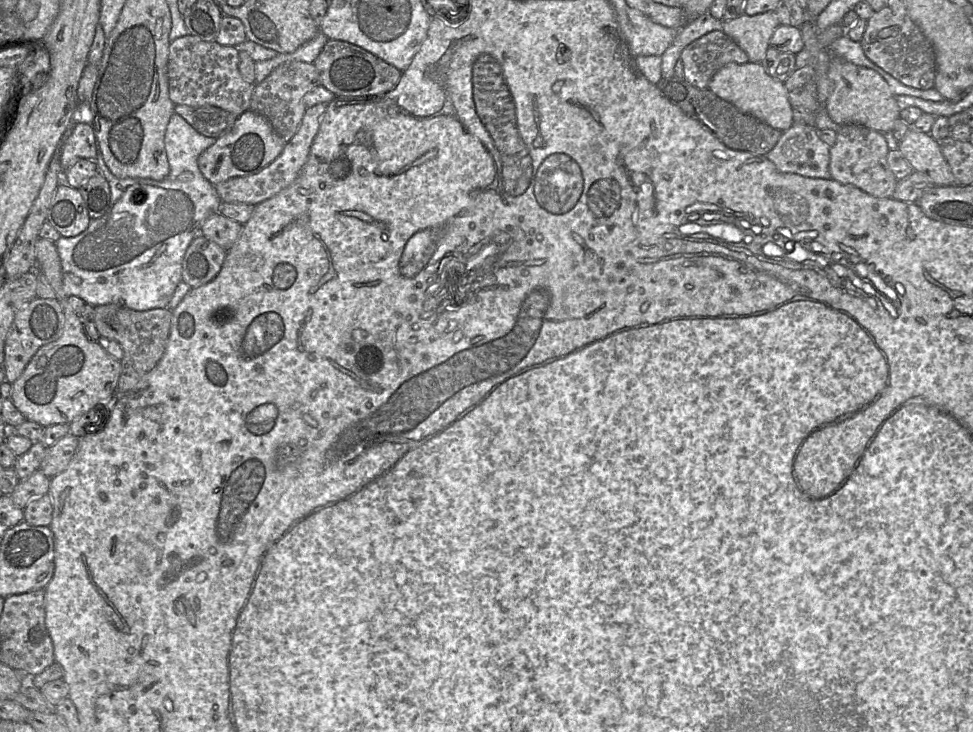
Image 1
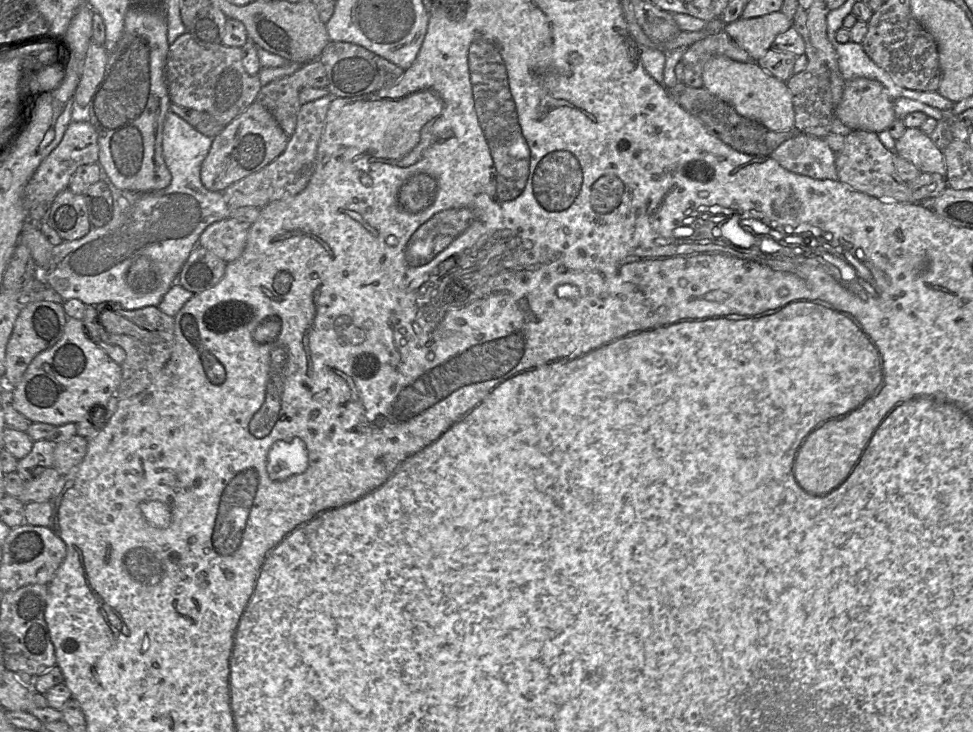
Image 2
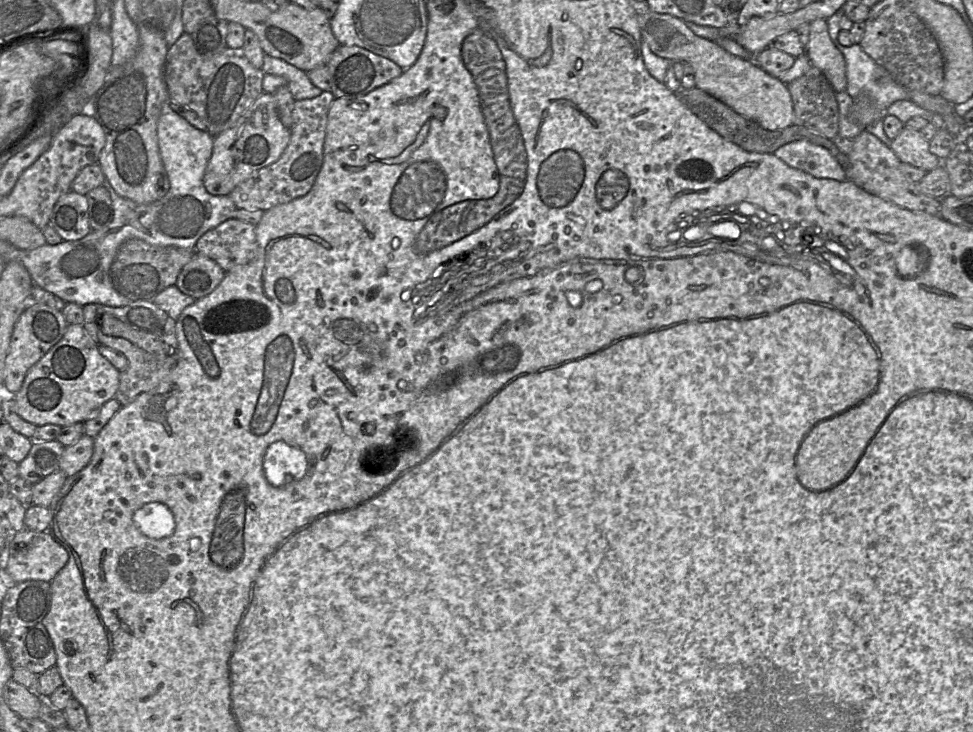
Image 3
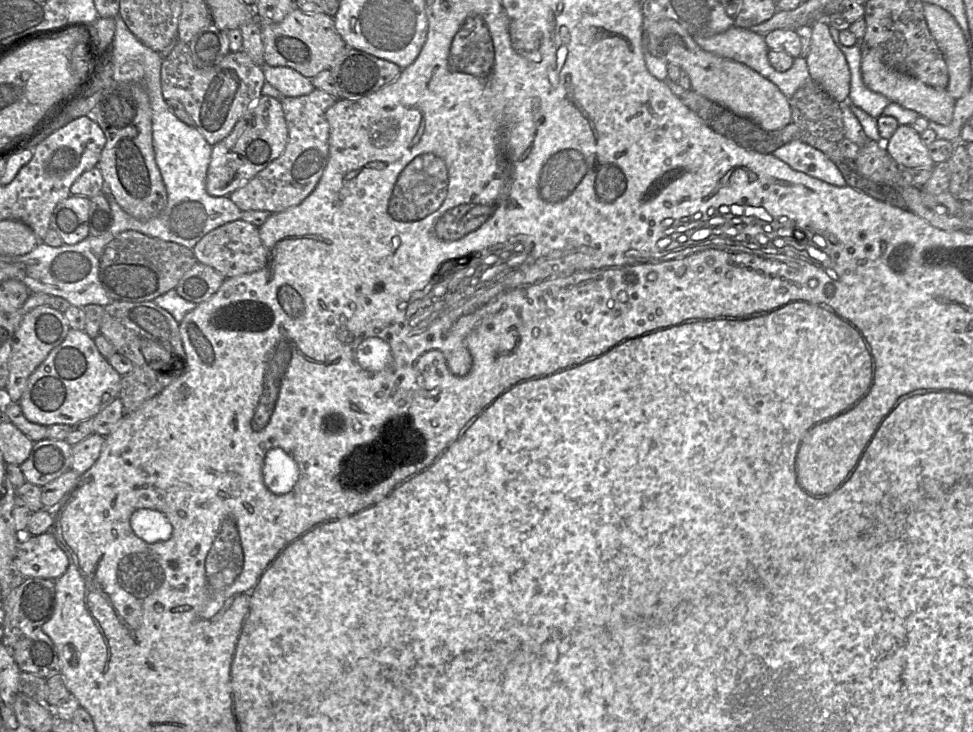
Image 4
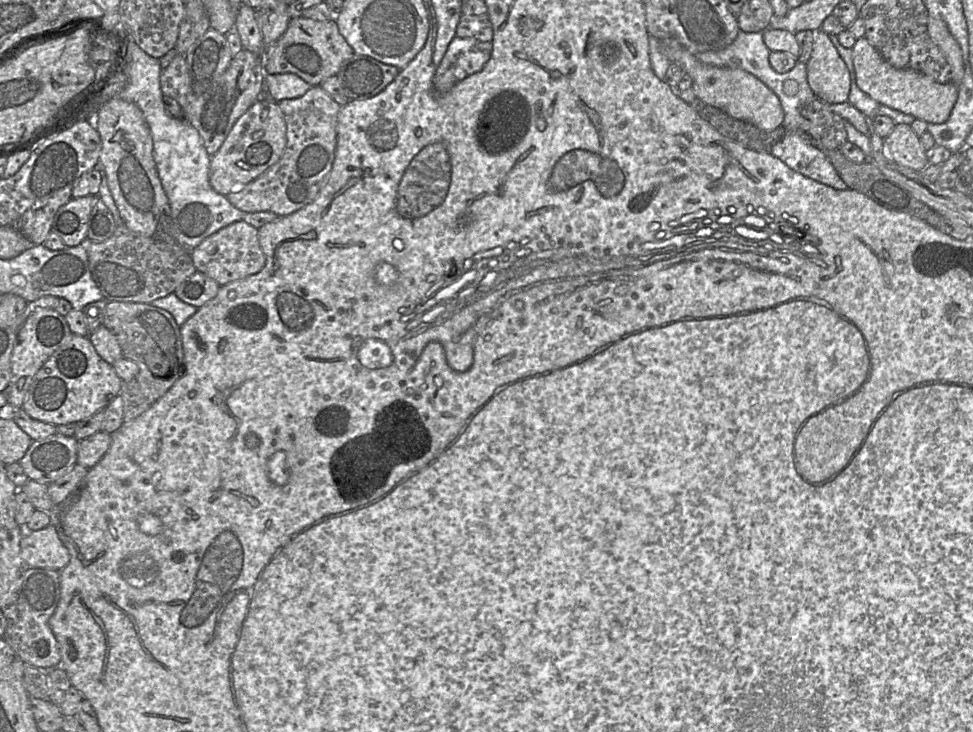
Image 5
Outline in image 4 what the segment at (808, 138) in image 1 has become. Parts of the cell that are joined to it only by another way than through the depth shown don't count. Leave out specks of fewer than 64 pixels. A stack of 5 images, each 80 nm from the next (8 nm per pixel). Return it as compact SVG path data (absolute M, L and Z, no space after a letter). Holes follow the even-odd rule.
M791 141L772 154L794 170L834 186L847 186L838 167L822 151L805 142Z

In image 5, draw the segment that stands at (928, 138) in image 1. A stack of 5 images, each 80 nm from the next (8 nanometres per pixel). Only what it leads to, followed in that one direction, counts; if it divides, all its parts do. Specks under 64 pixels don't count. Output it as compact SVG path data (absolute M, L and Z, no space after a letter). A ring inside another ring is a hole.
M895 124L884 142L888 154L900 165L920 171L929 164L919 136L908 124Z

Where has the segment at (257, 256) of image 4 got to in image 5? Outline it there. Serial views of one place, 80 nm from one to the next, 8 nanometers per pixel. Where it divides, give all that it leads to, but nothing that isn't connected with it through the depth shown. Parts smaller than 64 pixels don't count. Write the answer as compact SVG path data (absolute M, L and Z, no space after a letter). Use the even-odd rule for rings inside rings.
M241 220L232 223L204 239L191 251L197 271L214 279L220 286L258 273L266 263L260 247L258 229Z

